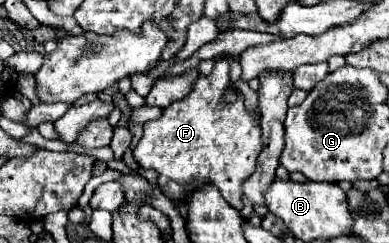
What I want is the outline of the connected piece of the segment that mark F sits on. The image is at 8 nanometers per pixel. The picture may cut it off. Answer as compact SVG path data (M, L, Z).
M219 58L209 76L199 74L191 92L163 108L157 120L143 124L143 136L137 142L133 156L143 168L155 168L159 172L159 188L169 180L191 186L213 184L221 190L221 196L233 208L241 210L241 184L255 170L255 160L263 146L259 118L243 104L243 94L237 94L235 102L225 100L225 90L231 88L229 62Z

